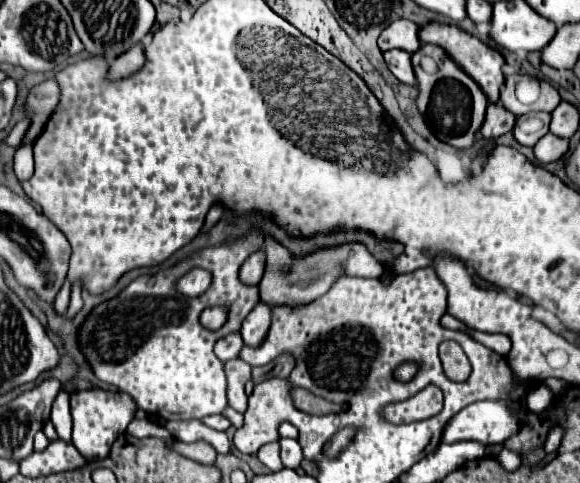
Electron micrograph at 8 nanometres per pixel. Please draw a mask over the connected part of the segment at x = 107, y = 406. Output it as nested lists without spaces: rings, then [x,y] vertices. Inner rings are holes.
[[[79,390],[69,394],[69,406],[73,416],[73,444],[75,448],[91,462],[91,460],[103,460],[111,444],[119,434],[125,432],[127,424],[135,418],[137,404],[135,400],[125,392],[111,392],[111,390]]]

